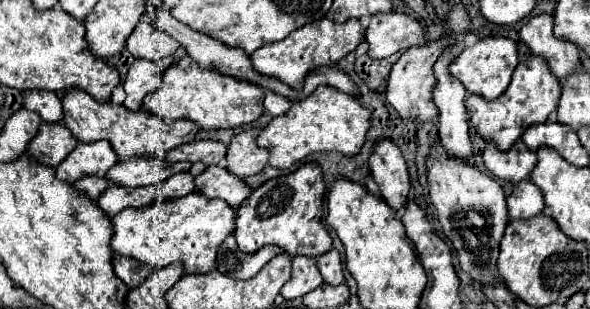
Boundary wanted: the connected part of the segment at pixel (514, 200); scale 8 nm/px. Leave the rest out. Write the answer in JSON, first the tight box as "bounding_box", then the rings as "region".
{"bounding_box":[507,179,545,219],"region":[[[525,179],[513,187],[513,193],[507,197],[507,207],[511,219],[529,219],[533,215],[539,215],[545,203],[539,187]]]}

